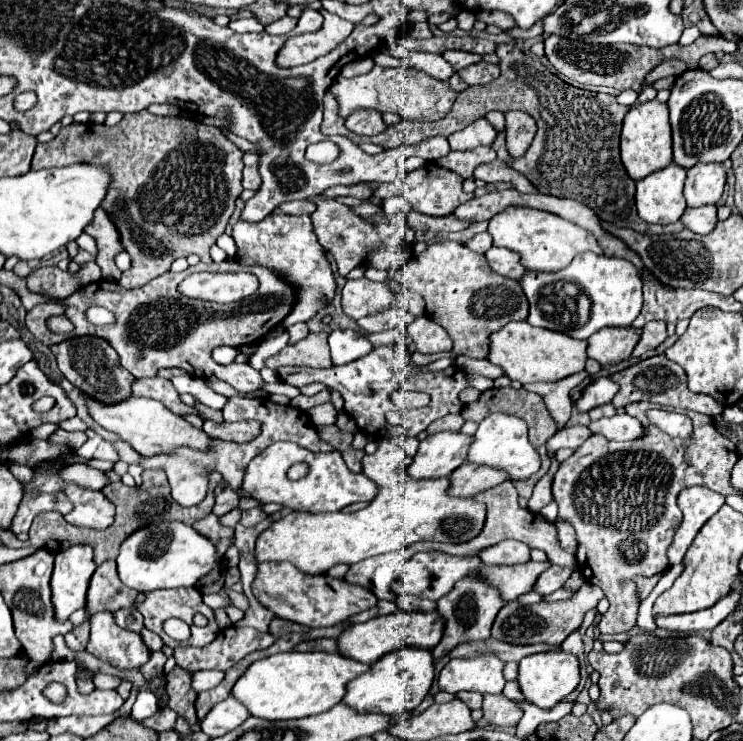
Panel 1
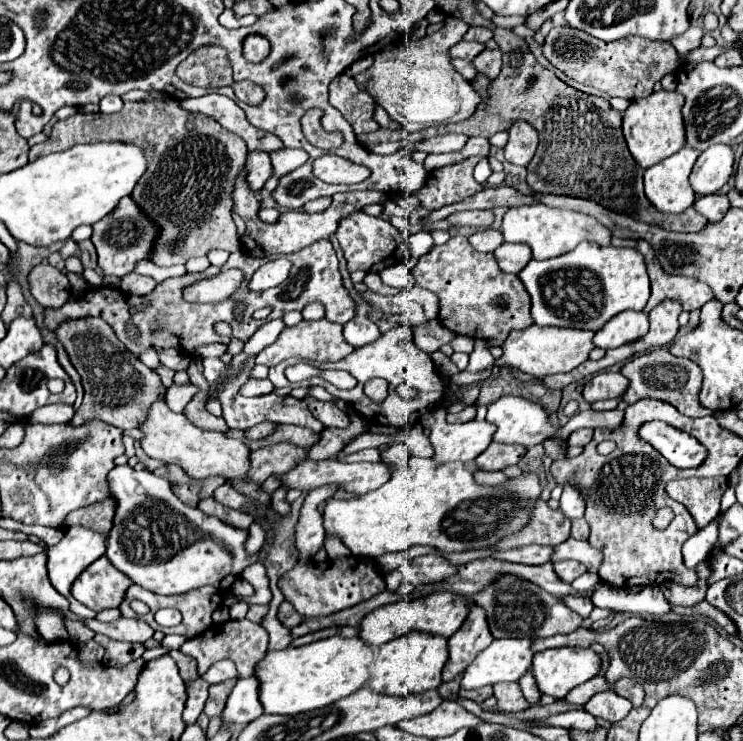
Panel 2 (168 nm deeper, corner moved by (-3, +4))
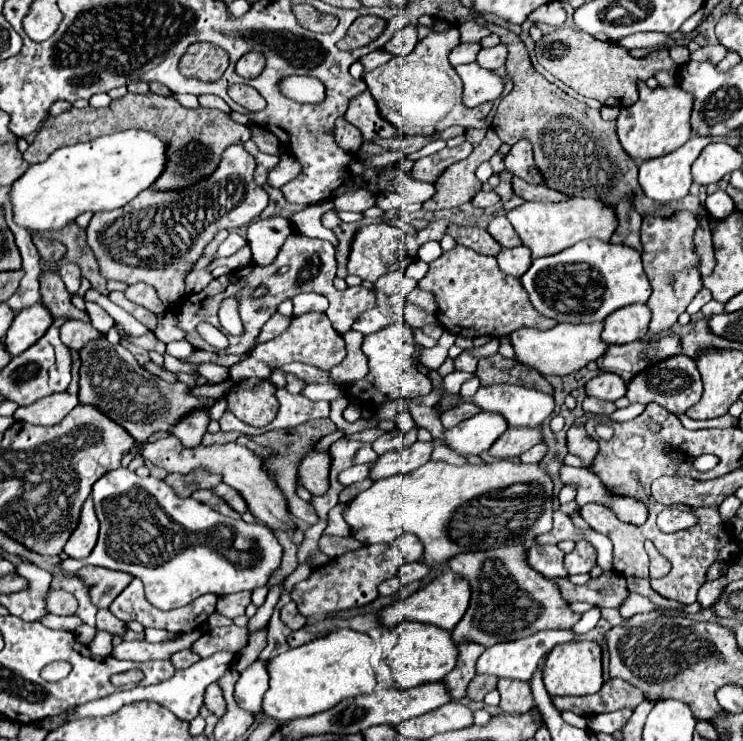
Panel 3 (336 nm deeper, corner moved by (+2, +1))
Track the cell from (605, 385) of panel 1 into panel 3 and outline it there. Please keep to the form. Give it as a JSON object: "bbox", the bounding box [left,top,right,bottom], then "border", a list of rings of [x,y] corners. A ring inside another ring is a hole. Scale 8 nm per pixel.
{"bbox":[586,371,626,401],"border":[[[604,371],[586,383],[586,395],[588,397],[616,401],[616,399],[624,397],[624,393],[626,393],[626,381],[616,373]]]}

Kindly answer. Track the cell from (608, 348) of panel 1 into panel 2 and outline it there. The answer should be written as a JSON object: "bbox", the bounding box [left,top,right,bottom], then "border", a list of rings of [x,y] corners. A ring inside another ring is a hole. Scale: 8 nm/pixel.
{"bbox":[593,310,649,350],"border":[[[625,310],[625,314],[617,314],[613,322],[607,322],[601,330],[597,330],[593,342],[597,348],[605,350],[619,348],[623,344],[643,338],[647,330],[649,330],[649,316],[645,312]]]}

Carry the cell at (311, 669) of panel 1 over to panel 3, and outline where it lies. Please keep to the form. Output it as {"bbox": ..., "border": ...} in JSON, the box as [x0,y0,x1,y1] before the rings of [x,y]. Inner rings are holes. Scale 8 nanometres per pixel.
{"bbox":[262,629,376,723],"border":[[[340,629],[270,659],[266,663],[270,673],[270,689],[264,693],[262,711],[282,723],[322,713],[338,705],[342,699],[372,693],[376,685],[376,677],[370,667],[372,649],[374,641],[366,633]]]}

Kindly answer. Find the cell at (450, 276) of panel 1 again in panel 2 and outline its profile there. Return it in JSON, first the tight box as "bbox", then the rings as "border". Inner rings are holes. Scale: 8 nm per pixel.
{"bbox":[413,236,533,340],"border":[[[453,236],[447,244],[435,246],[429,254],[419,258],[413,270],[417,286],[427,288],[439,296],[439,322],[451,332],[493,340],[505,340],[511,330],[523,330],[533,324],[531,298],[519,276],[499,270],[495,256],[477,252],[465,236]]]}

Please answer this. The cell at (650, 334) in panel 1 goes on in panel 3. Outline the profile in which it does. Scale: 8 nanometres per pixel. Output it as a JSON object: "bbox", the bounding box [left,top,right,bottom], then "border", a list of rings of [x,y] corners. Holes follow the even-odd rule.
{"bbox":[642,213,702,337],"border":[[[676,213],[668,219],[644,217],[642,221],[642,245],[644,245],[642,261],[648,281],[652,285],[652,295],[646,303],[652,311],[648,337],[668,333],[670,327],[676,323],[678,315],[686,311],[688,301],[692,301],[696,291],[702,287],[698,273],[698,257],[692,249],[692,235],[696,225],[698,223],[692,213]]]}

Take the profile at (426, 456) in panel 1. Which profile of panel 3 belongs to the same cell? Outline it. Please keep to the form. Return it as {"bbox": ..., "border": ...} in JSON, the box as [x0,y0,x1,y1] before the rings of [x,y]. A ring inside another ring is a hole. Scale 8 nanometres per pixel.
{"bbox":[444,413,508,457],"border":[[[478,413],[460,425],[444,431],[444,443],[450,451],[470,457],[482,455],[492,447],[492,443],[508,429],[504,417],[496,413]]]}

